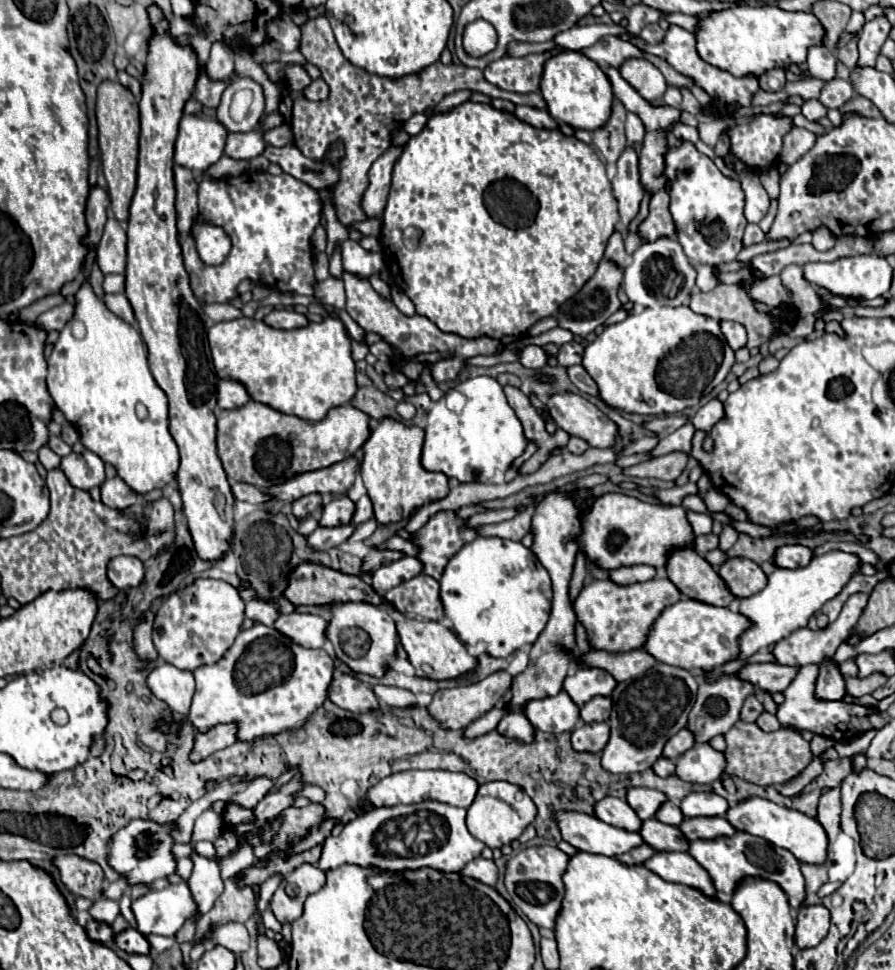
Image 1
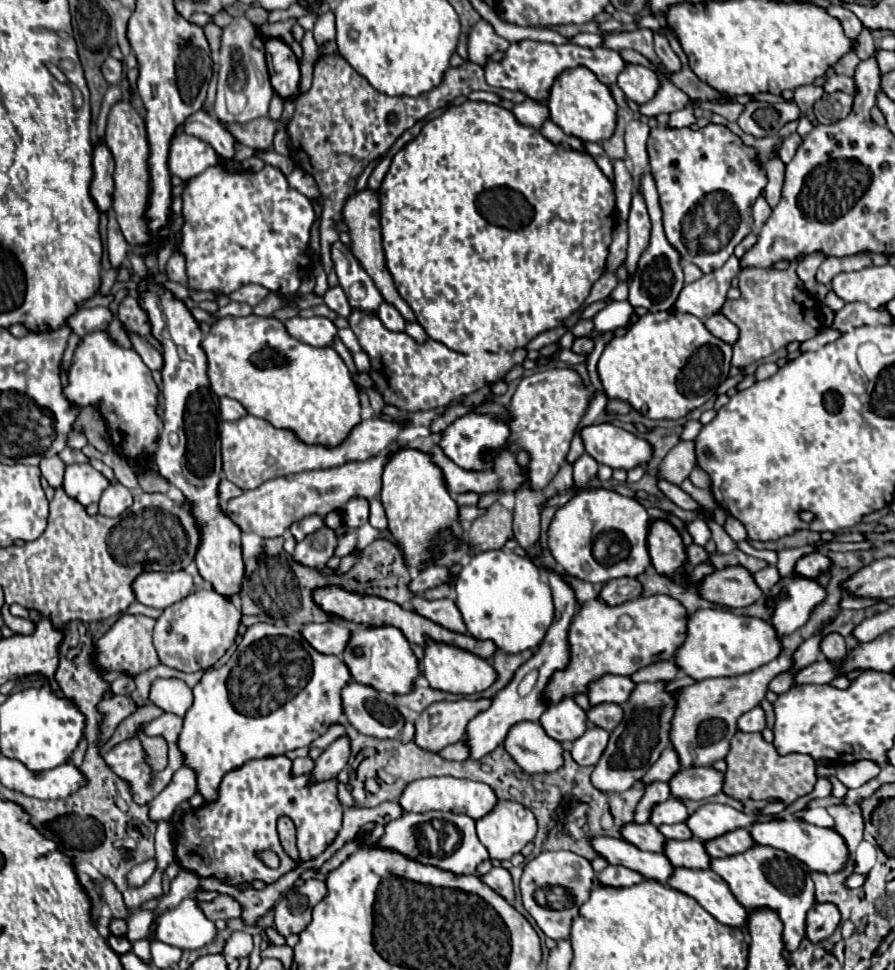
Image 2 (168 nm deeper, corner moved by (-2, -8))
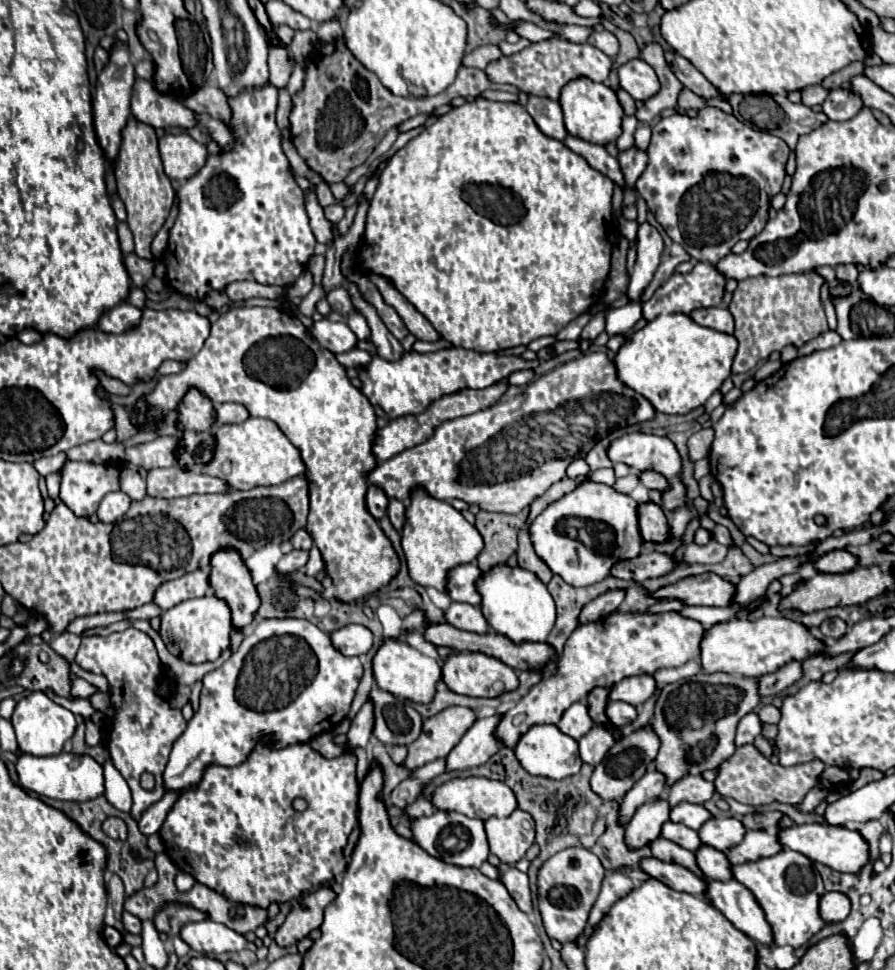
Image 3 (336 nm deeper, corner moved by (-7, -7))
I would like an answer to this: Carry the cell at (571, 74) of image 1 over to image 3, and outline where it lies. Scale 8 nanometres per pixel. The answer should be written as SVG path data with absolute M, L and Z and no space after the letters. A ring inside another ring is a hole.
M576 78L568 82L560 94L560 106L564 112L564 124L570 136L578 136L578 138L584 138L586 142L606 146L610 142L616 142L618 136L622 134L622 126L620 126L624 116L622 106L614 90L600 82L594 82L590 78Z

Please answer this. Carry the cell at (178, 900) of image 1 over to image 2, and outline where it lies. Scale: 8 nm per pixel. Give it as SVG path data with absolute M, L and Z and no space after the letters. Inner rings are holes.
M183 899L177 907L167 909L155 917L155 939L179 949L199 949L215 939L215 925L203 915L197 899Z

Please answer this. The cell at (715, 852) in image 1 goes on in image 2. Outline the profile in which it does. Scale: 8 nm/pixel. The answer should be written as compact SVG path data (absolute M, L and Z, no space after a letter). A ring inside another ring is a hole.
M753 845L745 853L711 859L711 869L729 885L735 899L747 909L775 909L783 921L785 949L791 953L805 937L805 915L815 905L815 889L809 871L795 857L763 845Z

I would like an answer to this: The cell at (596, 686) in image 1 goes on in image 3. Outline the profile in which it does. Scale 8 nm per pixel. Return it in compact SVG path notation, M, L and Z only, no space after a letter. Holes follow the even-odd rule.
M648 674L642 676L630 676L622 682L614 684L610 690L610 700L622 700L632 706L644 704L652 694L656 692L656 680Z

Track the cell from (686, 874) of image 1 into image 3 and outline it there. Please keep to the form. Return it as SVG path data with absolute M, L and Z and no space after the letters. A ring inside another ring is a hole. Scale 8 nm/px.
M704 878L708 882L706 898L712 900L712 904L746 936L752 940L772 946L772 926L768 926L768 920L764 918L764 910L760 910L760 904L756 898L752 898L752 892L736 882L734 878L728 882L718 882Z

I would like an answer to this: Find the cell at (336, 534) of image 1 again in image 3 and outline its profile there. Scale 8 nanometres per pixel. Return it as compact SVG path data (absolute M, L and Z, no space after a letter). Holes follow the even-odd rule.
M292 550L290 554L284 554L282 560L276 564L278 574L290 574L300 570L308 562L308 552L304 550Z

